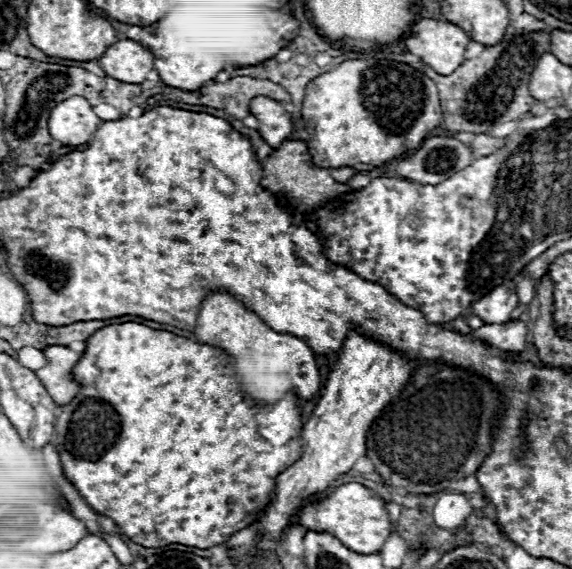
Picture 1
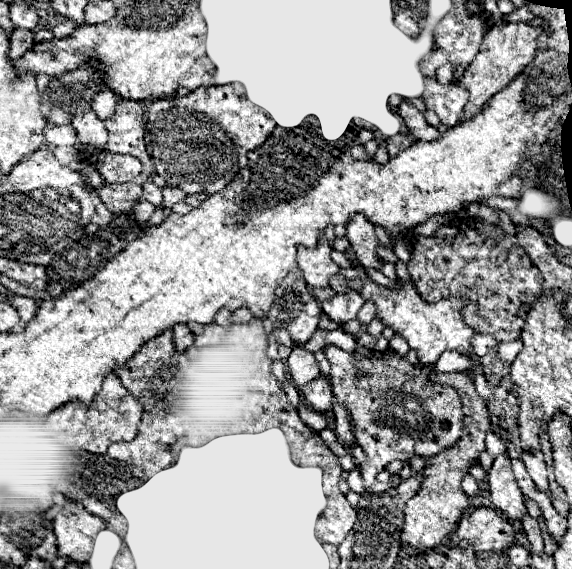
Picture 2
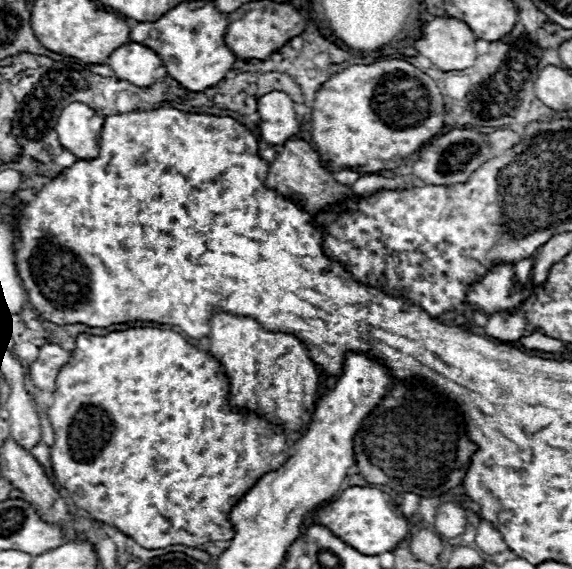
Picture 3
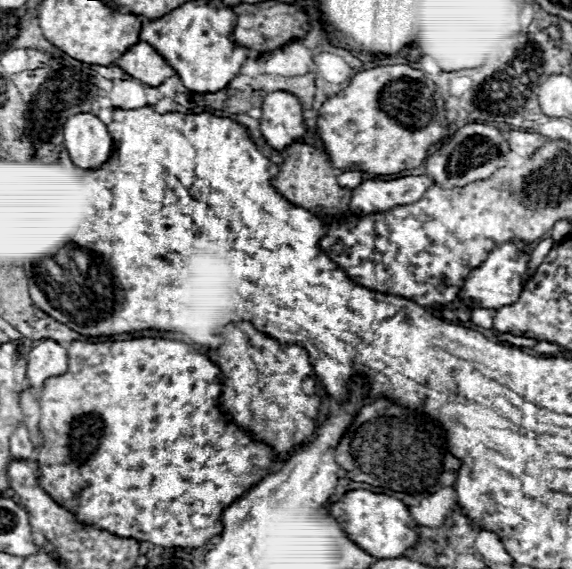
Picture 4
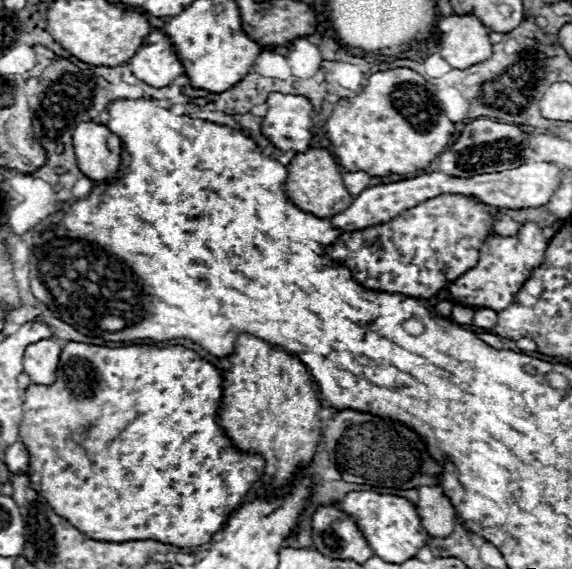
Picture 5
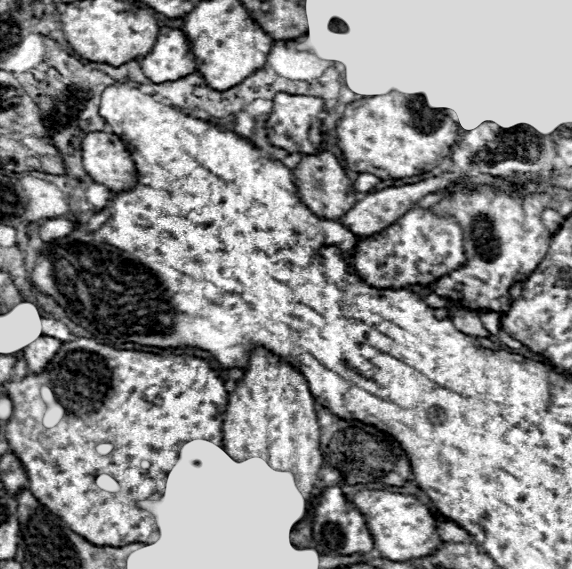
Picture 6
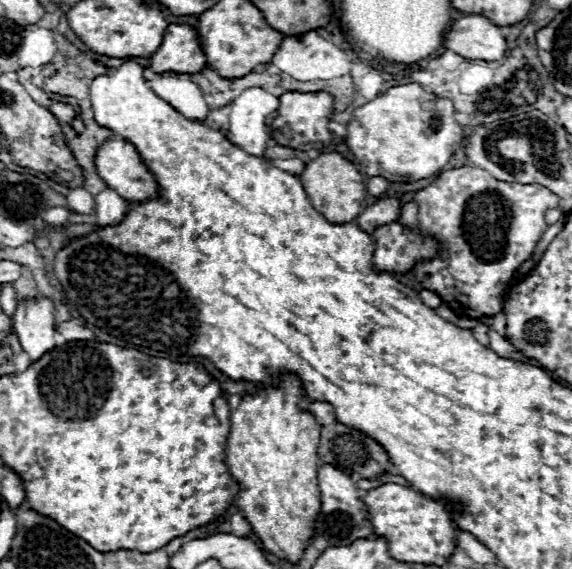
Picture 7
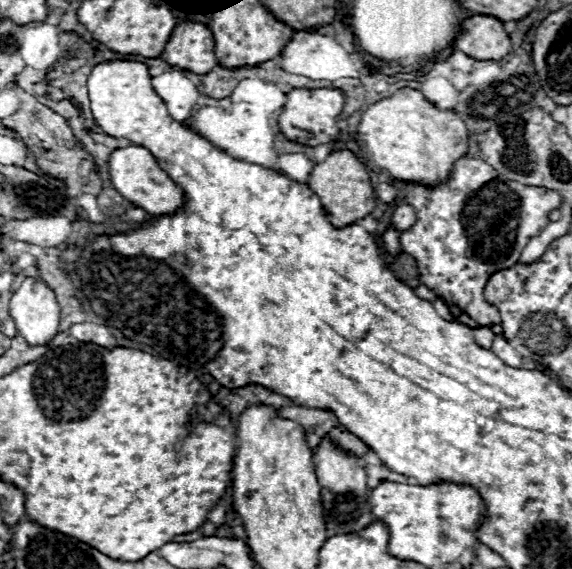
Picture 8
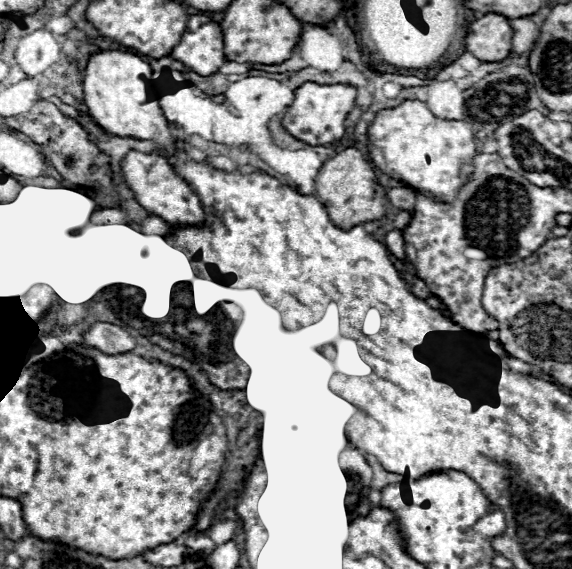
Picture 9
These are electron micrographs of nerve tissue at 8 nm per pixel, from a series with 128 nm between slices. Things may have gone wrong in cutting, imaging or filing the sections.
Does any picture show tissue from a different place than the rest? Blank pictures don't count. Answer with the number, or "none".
2

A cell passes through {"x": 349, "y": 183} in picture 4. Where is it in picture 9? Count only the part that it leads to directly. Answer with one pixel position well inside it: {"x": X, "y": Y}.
{"x": 403, "y": 200}

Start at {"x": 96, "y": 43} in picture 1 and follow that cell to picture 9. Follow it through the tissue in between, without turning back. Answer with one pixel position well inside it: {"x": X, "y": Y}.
{"x": 142, "y": 19}

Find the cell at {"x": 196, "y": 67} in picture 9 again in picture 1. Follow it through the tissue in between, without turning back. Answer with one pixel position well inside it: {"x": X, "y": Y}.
{"x": 128, "y": 62}

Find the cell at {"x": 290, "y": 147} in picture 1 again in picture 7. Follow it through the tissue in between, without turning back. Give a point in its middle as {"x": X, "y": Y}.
{"x": 334, "y": 187}

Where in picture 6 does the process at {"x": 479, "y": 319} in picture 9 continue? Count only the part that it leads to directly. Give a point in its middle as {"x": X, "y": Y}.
{"x": 505, "y": 240}

